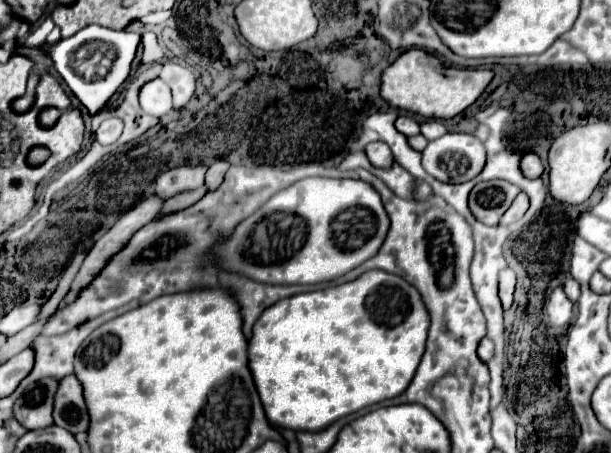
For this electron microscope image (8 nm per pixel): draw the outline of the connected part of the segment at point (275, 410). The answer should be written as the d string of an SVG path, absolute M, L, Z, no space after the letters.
M372 270L362 274L360 278L356 278L354 282L346 282L334 288L326 288L326 290L316 290L316 292L306 292L306 294L296 294L288 300L280 300L276 304L272 304L270 308L266 308L260 318L256 320L254 328L252 328L252 338L248 342L248 368L252 372L256 390L260 394L266 418L272 426L276 428L288 428L294 432L320 432L324 428L328 428L332 422L336 422L338 418L358 412L366 406L372 406L376 402L382 402L386 398L394 398L400 392L404 392L420 364L420 358L424 354L424 344L426 344L426 336L428 336L428 312L424 312L424 304L420 300L420 294L416 294L416 288L412 288L404 278L400 276L392 276L388 272L380 272L380 270Z

